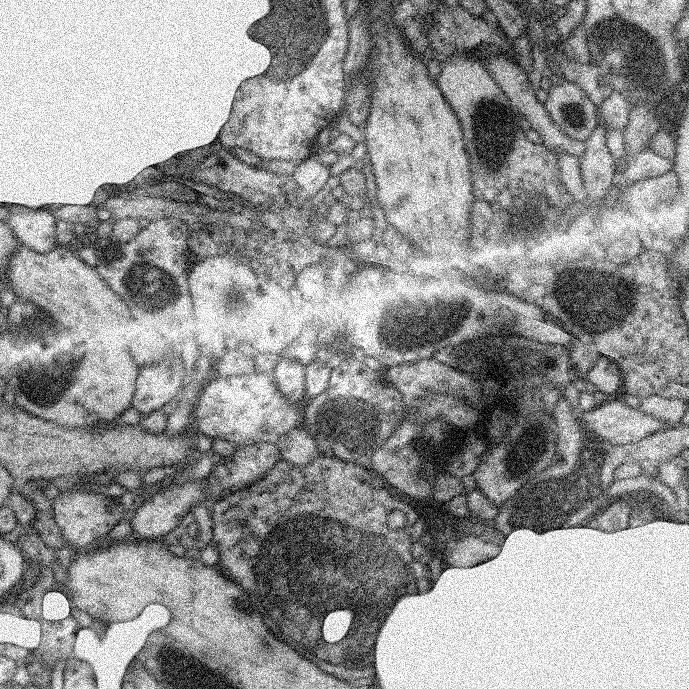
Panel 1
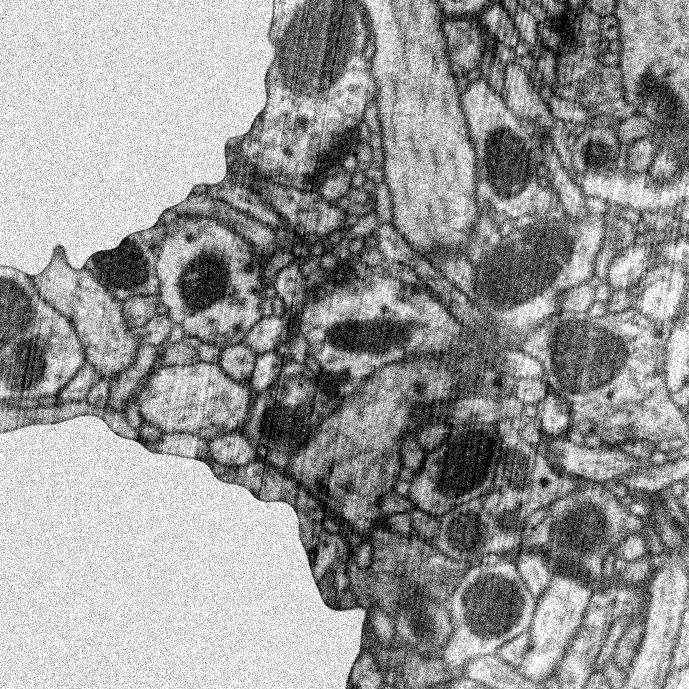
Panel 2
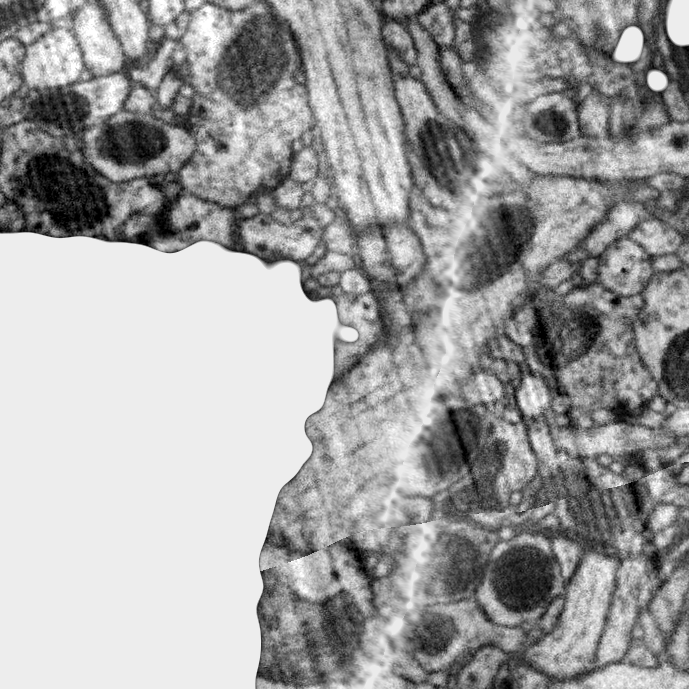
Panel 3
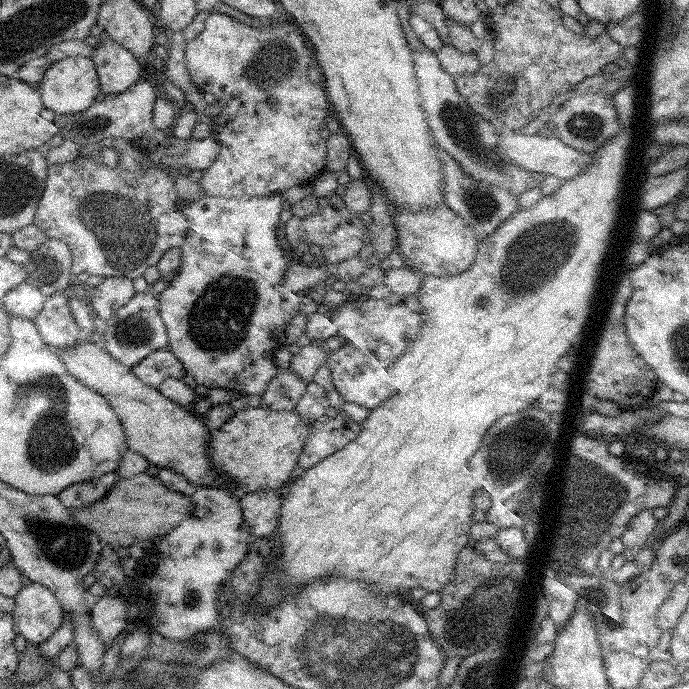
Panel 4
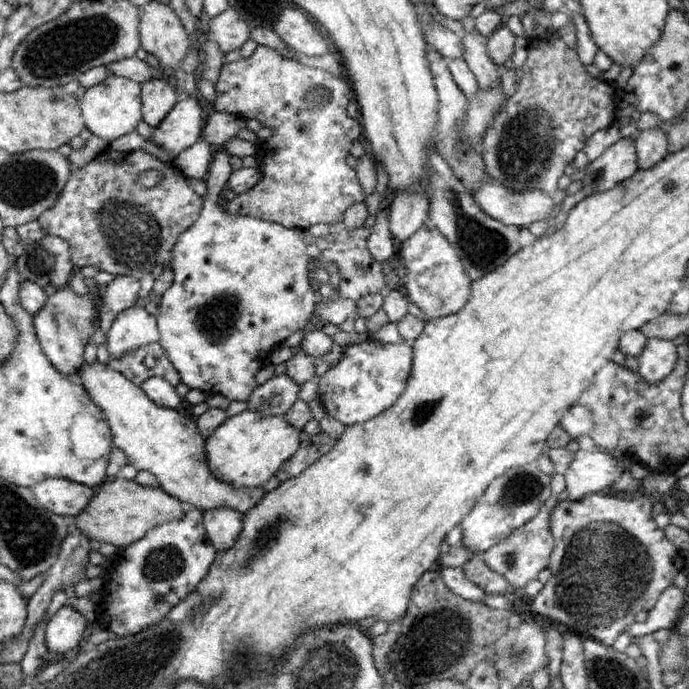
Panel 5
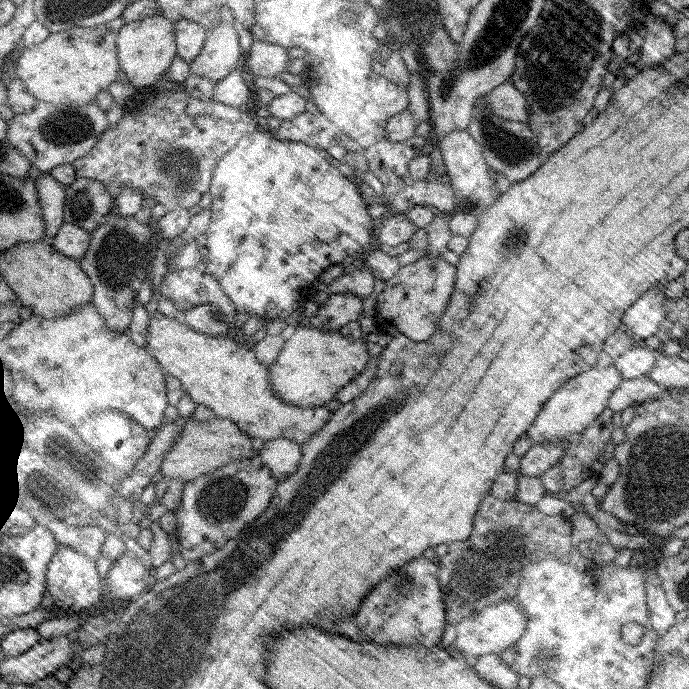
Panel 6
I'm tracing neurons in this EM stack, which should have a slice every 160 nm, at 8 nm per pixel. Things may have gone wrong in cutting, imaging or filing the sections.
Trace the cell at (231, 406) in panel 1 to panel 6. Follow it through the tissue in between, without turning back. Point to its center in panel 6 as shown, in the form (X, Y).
(313, 367)

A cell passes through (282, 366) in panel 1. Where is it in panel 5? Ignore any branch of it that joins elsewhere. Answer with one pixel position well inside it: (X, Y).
(275, 398)

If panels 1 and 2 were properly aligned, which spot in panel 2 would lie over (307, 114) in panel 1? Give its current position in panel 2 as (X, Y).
(329, 134)

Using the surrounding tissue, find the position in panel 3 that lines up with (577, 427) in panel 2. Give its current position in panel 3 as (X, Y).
(554, 403)

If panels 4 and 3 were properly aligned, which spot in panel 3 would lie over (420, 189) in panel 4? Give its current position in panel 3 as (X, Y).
(379, 193)

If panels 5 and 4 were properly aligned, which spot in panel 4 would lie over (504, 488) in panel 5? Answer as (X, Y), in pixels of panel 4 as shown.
(515, 437)

